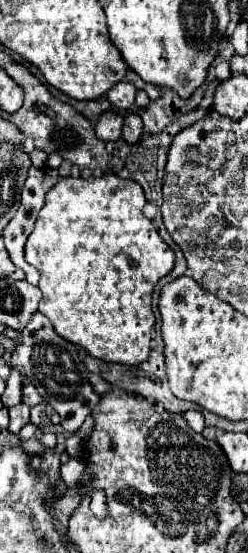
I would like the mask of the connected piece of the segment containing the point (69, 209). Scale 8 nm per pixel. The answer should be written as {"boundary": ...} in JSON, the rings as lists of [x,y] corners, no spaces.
{"boundary":[[[117,175],[89,179],[65,177],[45,195],[45,205],[39,211],[35,229],[25,243],[25,261],[41,273],[39,289],[43,297],[39,301],[39,311],[63,339],[69,339],[91,357],[107,363],[139,365],[147,361],[155,325],[151,311],[153,287],[175,263],[175,253],[159,237],[153,221],[143,215],[145,203],[143,189],[135,181]]]}

